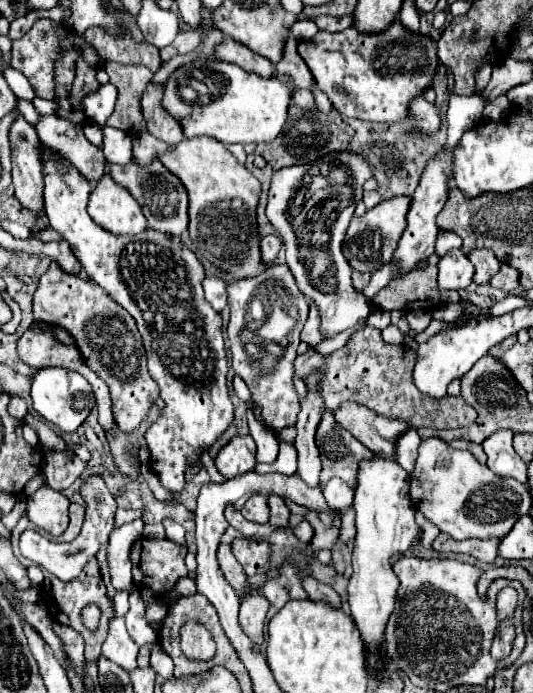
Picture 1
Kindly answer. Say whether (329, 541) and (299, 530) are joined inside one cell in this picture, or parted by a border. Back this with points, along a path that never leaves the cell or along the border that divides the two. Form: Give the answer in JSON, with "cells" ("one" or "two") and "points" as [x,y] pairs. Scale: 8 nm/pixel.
{"cells":"two","points":[[304,519],[311,524],[314,530],[313,539],[310,541],[309,545]]}

